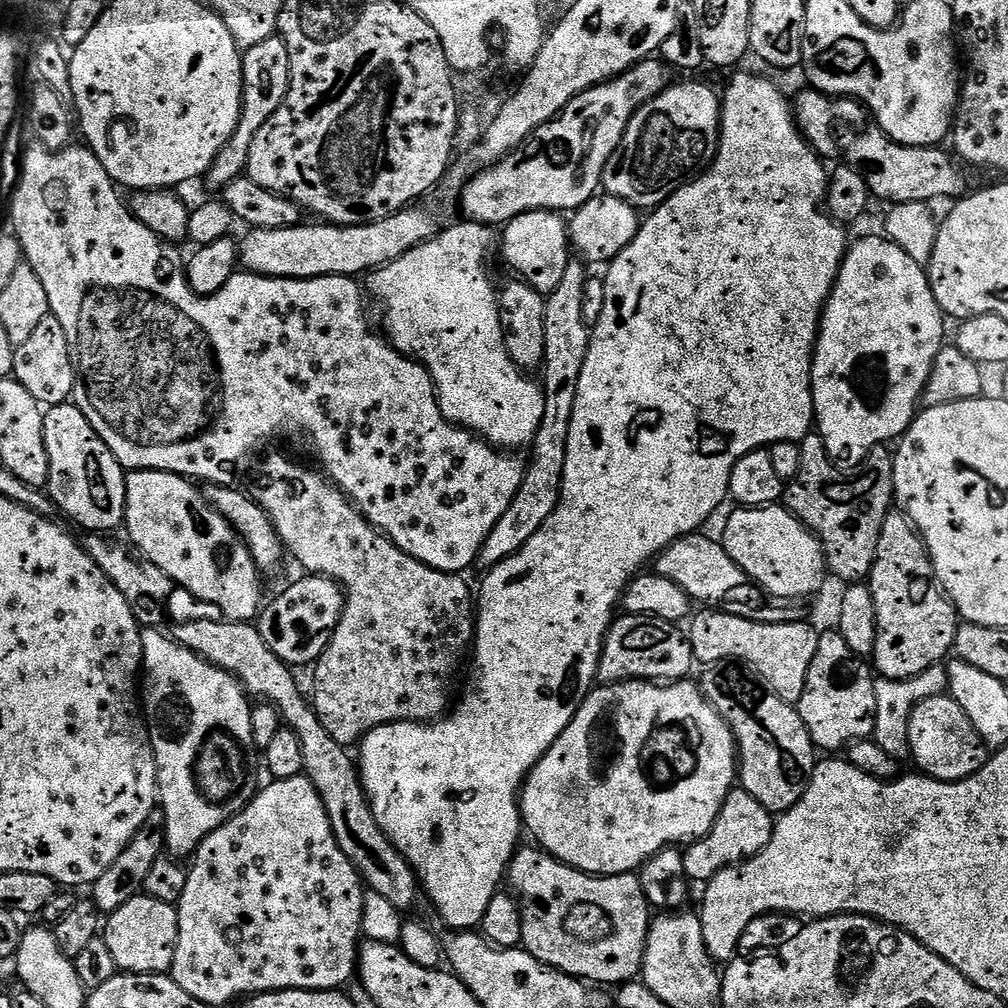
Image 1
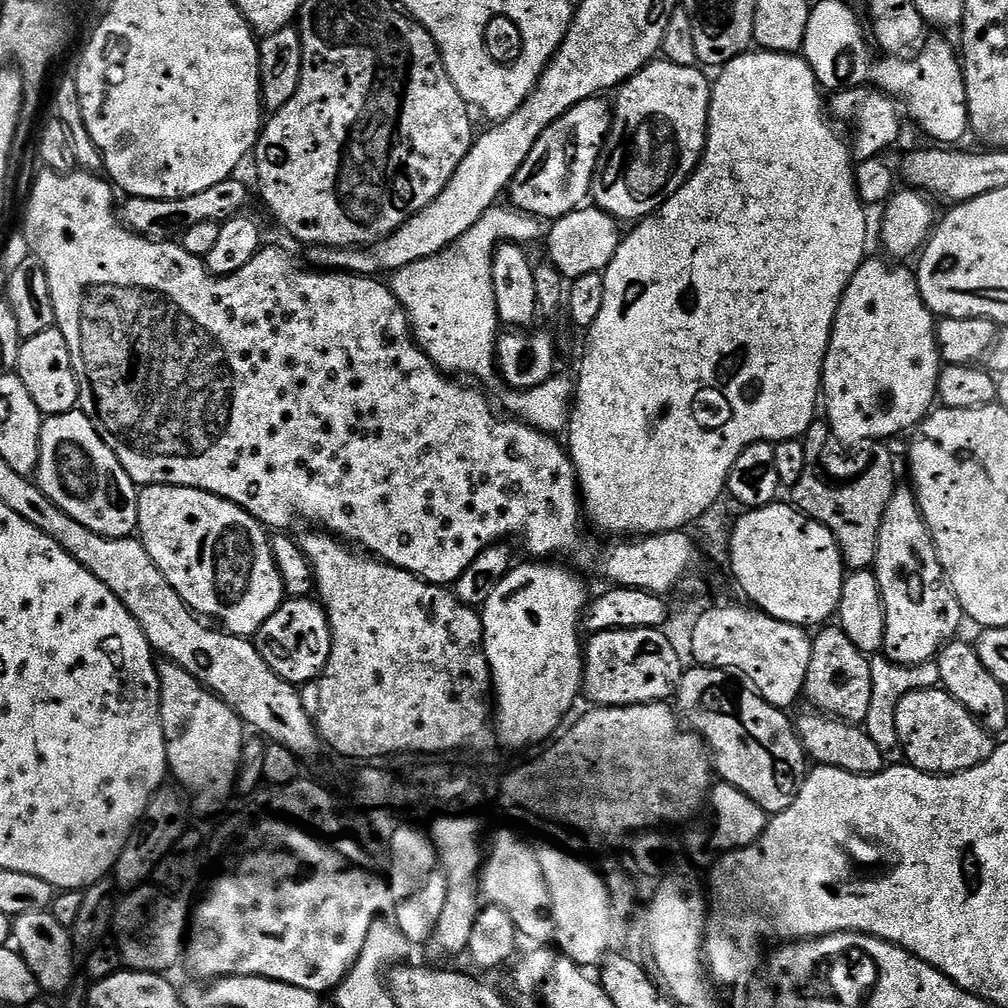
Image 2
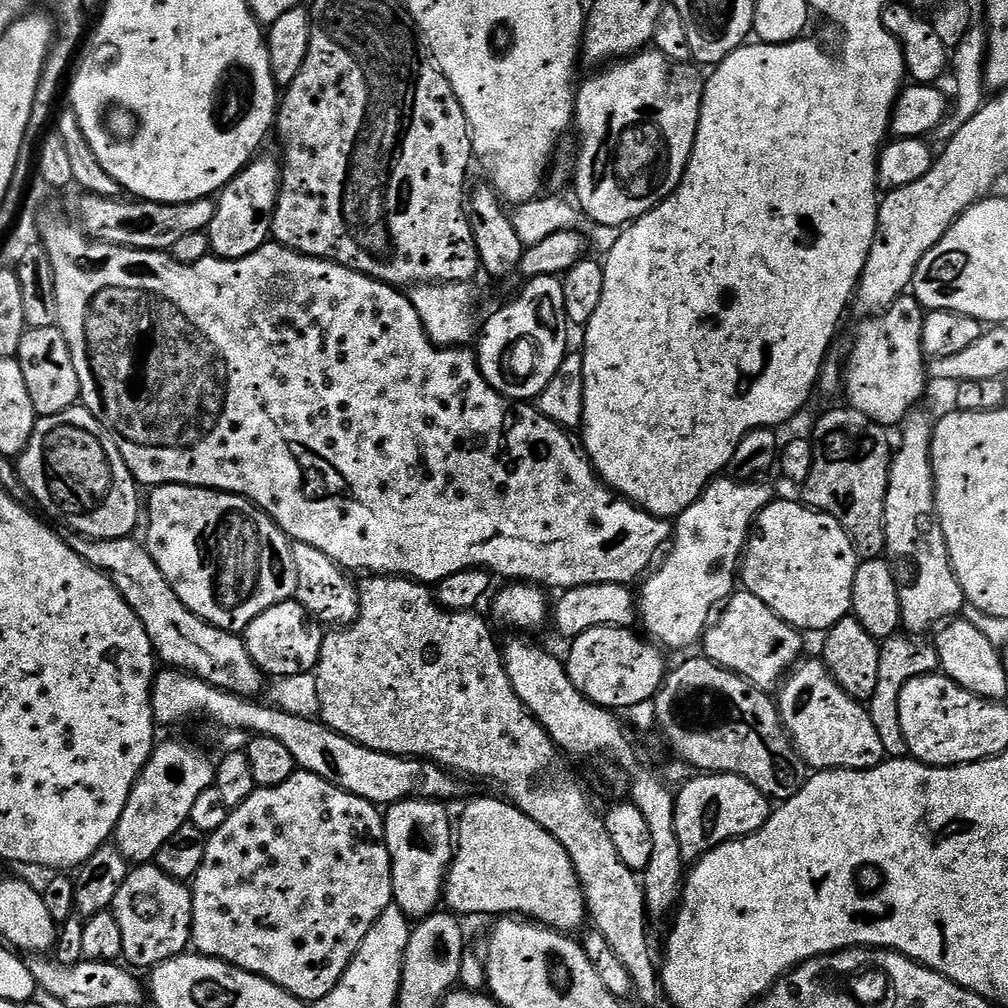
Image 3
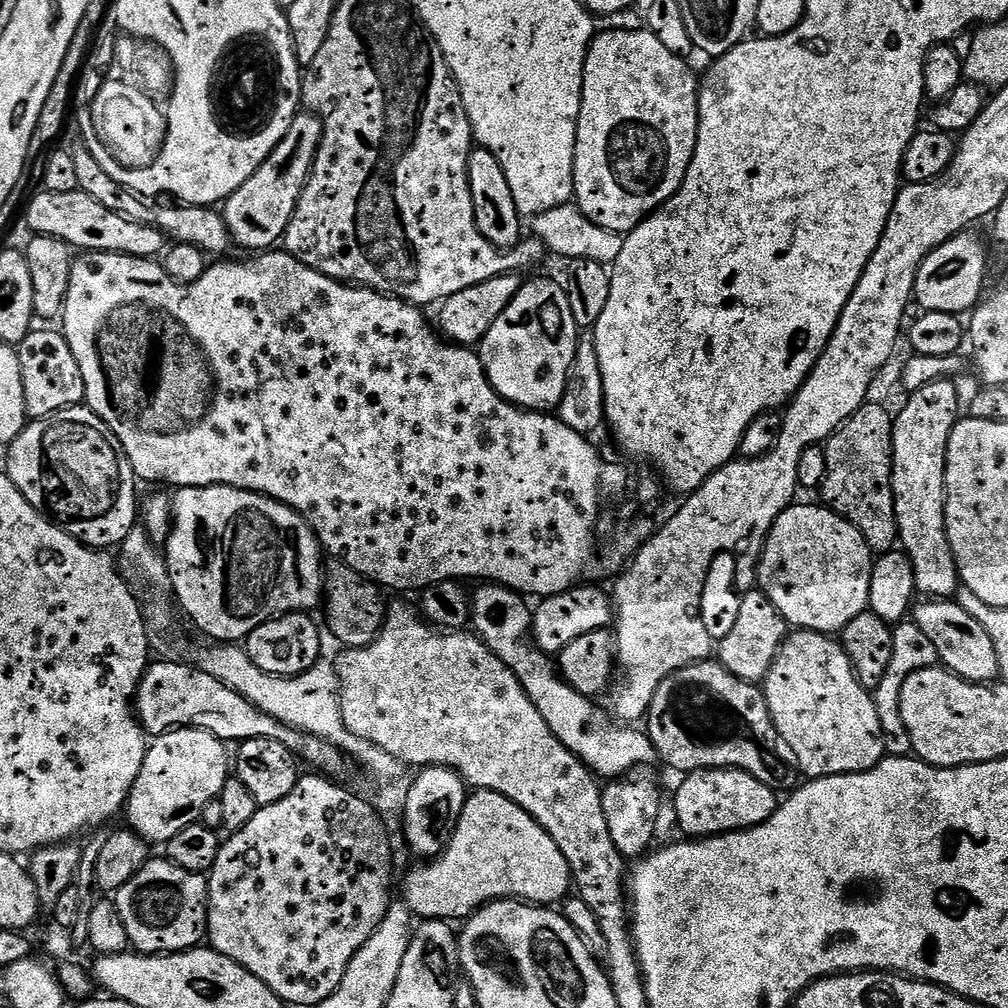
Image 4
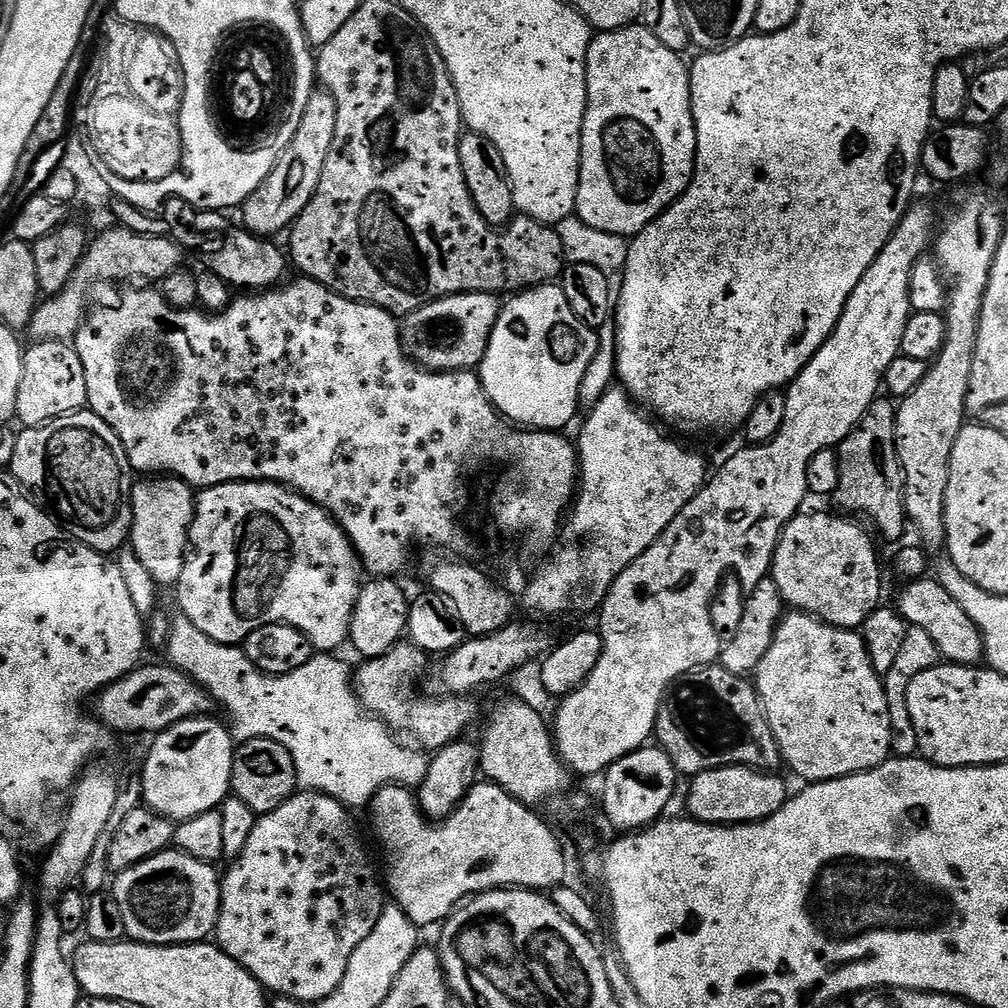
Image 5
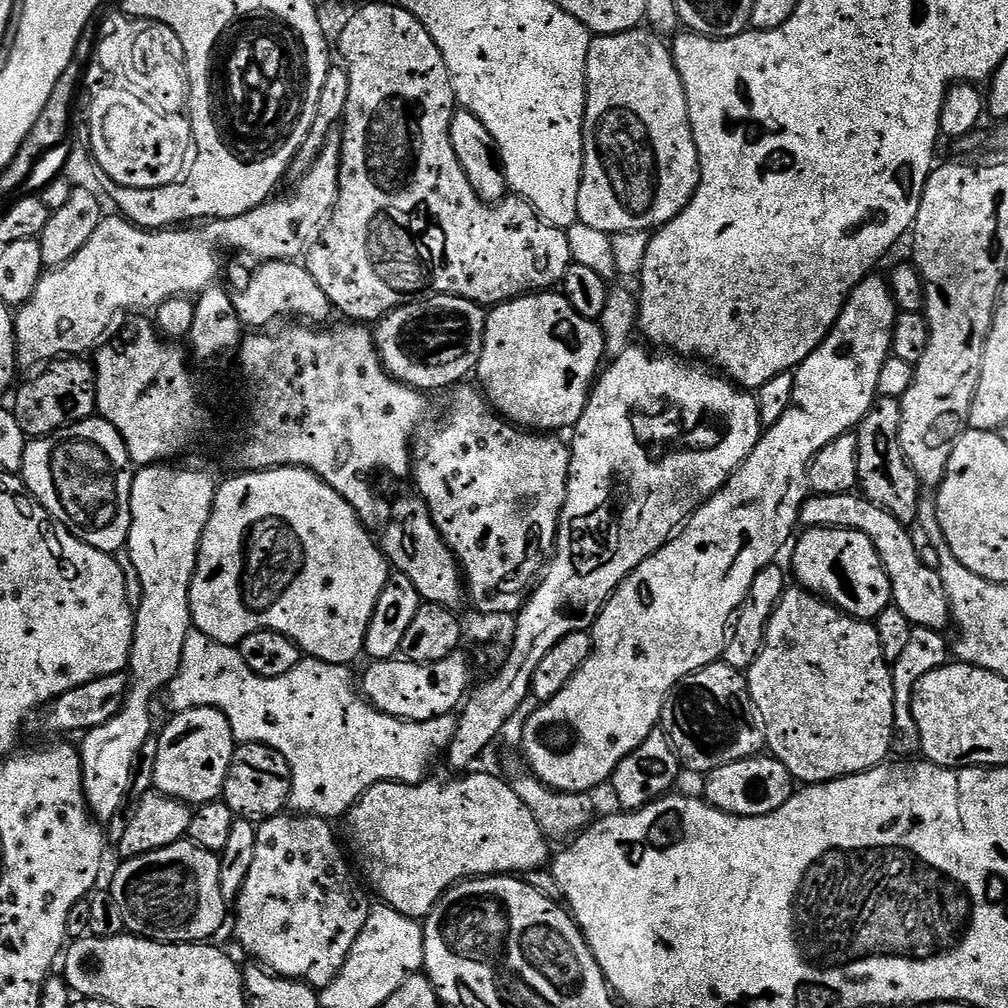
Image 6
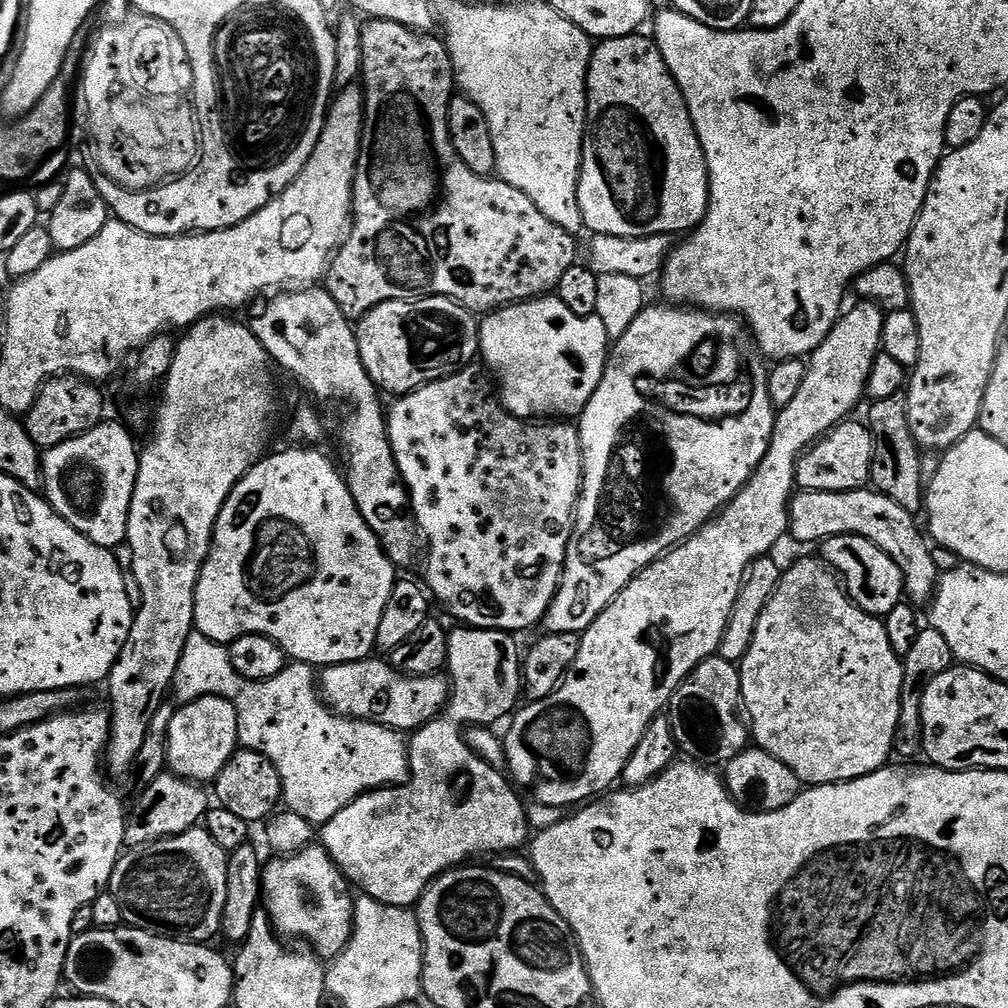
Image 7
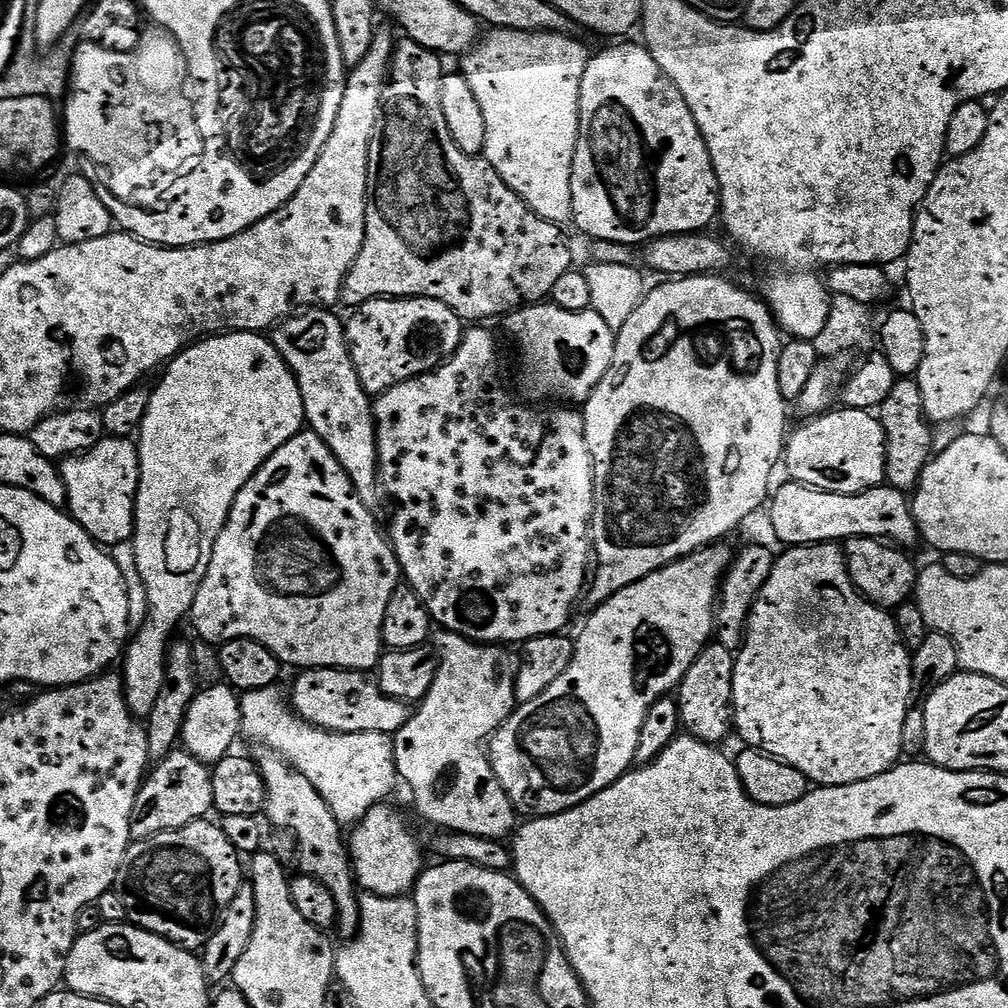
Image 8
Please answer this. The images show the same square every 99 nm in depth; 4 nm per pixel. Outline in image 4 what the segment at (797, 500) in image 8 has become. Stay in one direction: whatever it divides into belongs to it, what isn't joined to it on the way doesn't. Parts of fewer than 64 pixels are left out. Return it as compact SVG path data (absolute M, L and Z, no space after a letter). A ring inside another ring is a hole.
M924 598L919 602L920 605L917 603L911 609L910 619L913 624L922 626L923 632L930 637L930 642L934 642L934 650L938 650L939 663L943 667L953 672L955 676L969 680L971 684L987 684L999 677L1000 667L998 666L998 654L994 654L994 642L990 642L990 634L982 630L982 622L978 622L978 618L966 614L966 610L962 610L960 603L952 598Z

